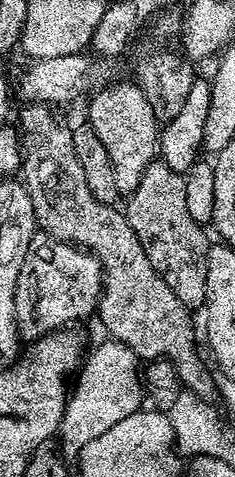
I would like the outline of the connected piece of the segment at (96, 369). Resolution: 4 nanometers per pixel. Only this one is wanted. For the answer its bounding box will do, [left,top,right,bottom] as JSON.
[58,338,144,460]

